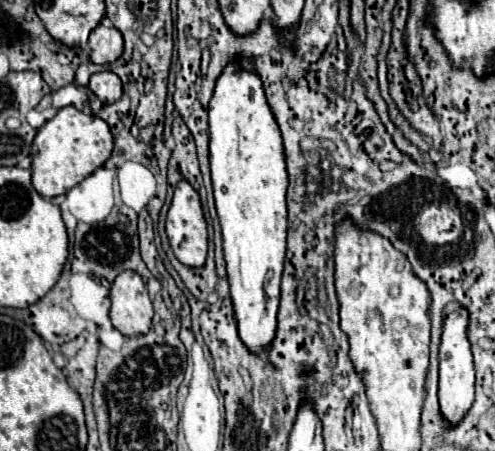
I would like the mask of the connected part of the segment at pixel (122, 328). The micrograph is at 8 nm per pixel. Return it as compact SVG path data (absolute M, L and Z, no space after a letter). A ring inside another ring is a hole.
M125 270L111 284L109 318L123 336L137 336L149 332L153 306L145 282L137 272Z

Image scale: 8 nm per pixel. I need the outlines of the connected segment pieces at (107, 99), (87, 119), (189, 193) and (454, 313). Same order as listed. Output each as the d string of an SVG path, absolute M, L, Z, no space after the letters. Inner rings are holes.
M97 72L91 76L89 88L99 96L103 104L117 102L123 96L123 86L121 80L115 72Z
M65 106L51 118L45 126L37 130L31 146L31 172L33 186L43 198L55 198L67 194L73 186L93 174L111 156L113 136L105 120L97 116L87 116L75 106Z
M189 182L177 184L171 208L167 212L165 226L167 226L167 238L169 238L169 244L173 248L175 258L189 268L201 268L205 264L205 258L207 258L207 222L203 218L199 194L193 190L193 186L189 186Z
M459 306L445 314L443 320L443 332L439 342L439 404L441 412L451 424L457 424L467 410L473 404L473 384L475 384L475 368L473 368L473 354L471 354L471 342L467 338L467 326L469 326L469 312Z

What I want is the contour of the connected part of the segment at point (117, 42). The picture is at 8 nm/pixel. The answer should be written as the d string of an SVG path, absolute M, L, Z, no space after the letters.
M99 24L89 36L85 52L95 64L111 64L123 54L123 36L117 28Z

